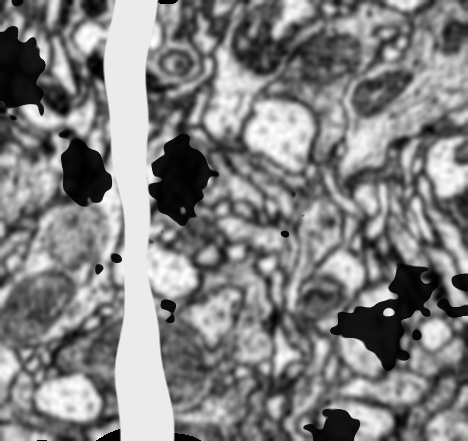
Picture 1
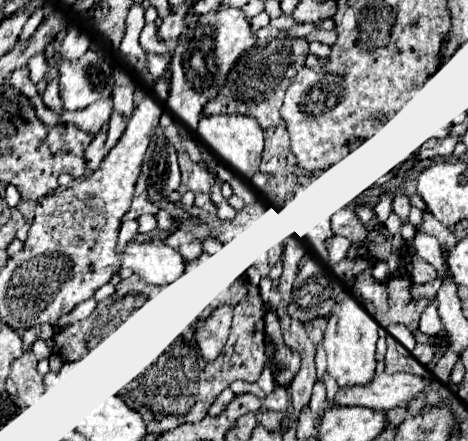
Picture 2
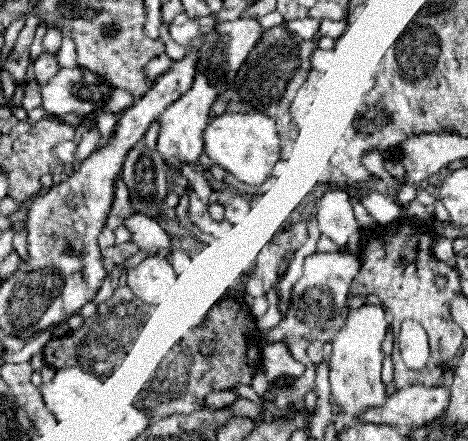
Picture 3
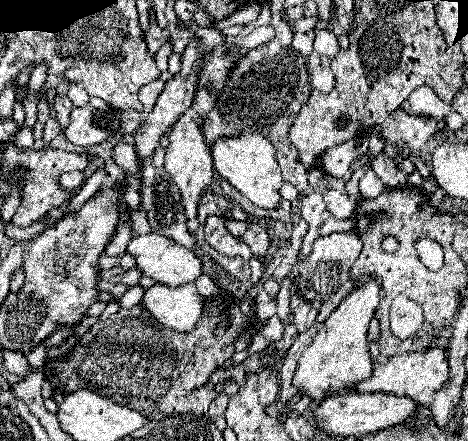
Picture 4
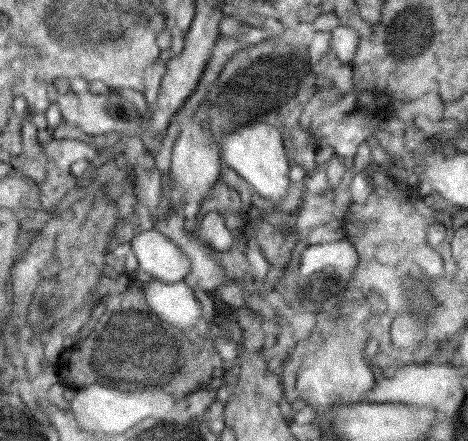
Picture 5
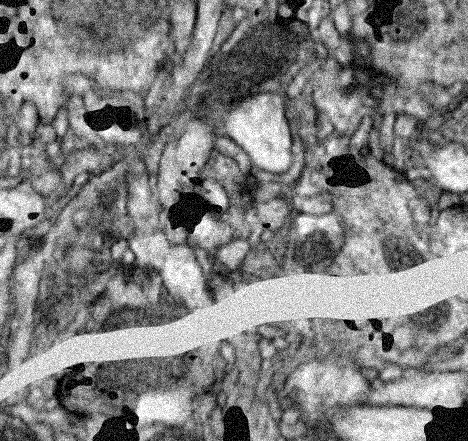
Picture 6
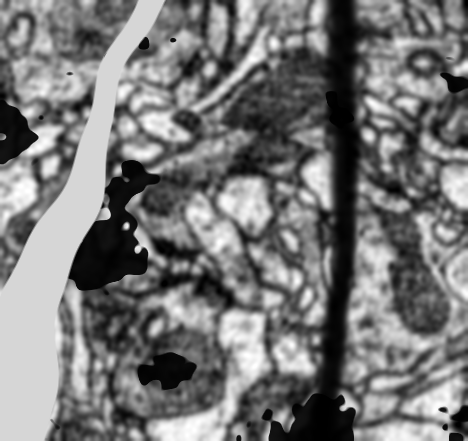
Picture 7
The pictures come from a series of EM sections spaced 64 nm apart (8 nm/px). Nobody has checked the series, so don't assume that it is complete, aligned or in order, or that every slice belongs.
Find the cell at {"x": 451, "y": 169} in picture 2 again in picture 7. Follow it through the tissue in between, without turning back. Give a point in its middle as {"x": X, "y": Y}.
{"x": 460, "y": 184}

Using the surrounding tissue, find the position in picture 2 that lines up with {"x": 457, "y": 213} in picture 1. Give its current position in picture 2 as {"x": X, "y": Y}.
{"x": 457, "y": 233}

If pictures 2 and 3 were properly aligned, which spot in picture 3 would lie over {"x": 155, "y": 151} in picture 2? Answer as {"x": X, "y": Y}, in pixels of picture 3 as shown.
{"x": 138, "y": 155}

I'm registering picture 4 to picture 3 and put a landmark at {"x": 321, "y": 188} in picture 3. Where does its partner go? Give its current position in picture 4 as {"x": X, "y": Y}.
{"x": 300, "y": 196}

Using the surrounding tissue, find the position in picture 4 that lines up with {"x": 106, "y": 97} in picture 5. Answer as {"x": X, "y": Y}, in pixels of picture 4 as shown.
{"x": 105, "y": 112}

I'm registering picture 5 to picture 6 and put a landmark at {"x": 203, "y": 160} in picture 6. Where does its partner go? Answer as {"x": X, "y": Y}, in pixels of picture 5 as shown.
{"x": 208, "y": 192}

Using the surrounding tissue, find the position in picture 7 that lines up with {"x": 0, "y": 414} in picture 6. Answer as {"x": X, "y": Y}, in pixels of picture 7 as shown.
{"x": 64, "y": 408}

